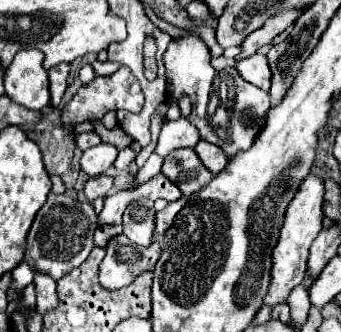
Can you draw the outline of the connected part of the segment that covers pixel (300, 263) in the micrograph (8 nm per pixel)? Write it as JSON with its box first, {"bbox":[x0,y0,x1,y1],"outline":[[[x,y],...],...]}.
{"bbox":[265,176,323,306],"outline":[[[309,176],[309,178],[305,178],[305,182],[301,182],[297,194],[293,196],[293,202],[289,202],[289,206],[285,210],[283,228],[279,232],[277,246],[273,248],[271,286],[265,294],[265,306],[275,306],[279,302],[285,302],[291,288],[295,288],[297,284],[303,282],[305,270],[307,270],[309,246],[323,228],[321,220],[323,220],[323,180],[317,176]]]}

